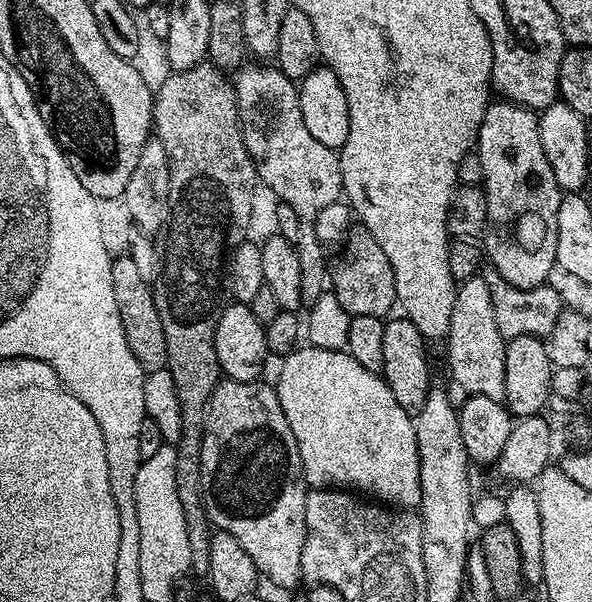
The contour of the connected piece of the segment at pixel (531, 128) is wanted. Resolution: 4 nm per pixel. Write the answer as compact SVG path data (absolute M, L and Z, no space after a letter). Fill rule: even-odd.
M494 100L483 115L475 152L483 163L487 199L483 253L488 264L520 289L546 284L557 265L556 215L563 190L557 186L547 155L543 155L543 143L539 143L538 114L513 101Z

